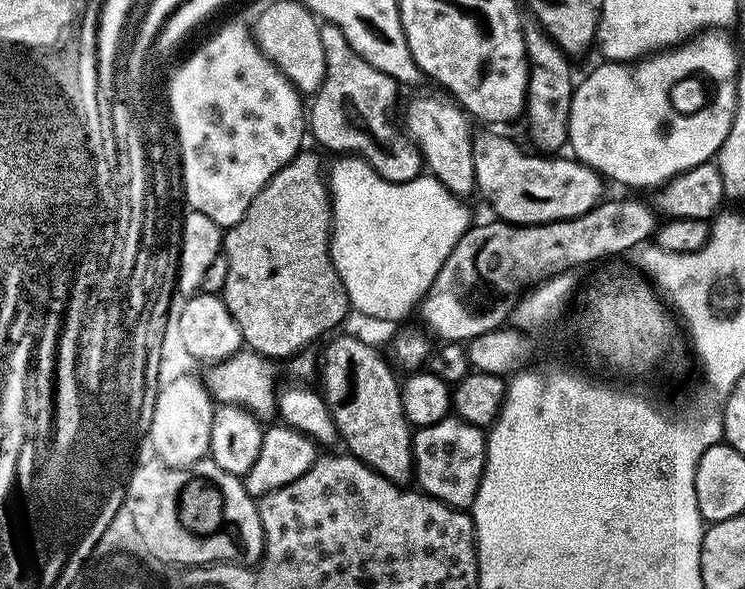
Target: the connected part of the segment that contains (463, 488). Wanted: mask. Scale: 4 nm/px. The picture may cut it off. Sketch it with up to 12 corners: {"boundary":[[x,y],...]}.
{"boundary":[[449,414],[416,428],[419,491],[471,509],[485,429]]}

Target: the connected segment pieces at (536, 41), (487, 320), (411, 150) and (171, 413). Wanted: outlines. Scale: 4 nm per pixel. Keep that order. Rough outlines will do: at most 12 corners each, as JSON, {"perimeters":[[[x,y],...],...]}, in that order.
{"perimeters":[[[524,21],[528,132],[544,154],[568,143],[572,64]],[[649,201],[473,223],[418,305],[437,341],[503,329],[521,293],[656,235]],[[321,23],[311,139],[384,180],[426,165],[397,121],[396,80]],[[199,375],[176,376],[152,408],[150,444],[188,468],[209,455],[216,408]]]}

